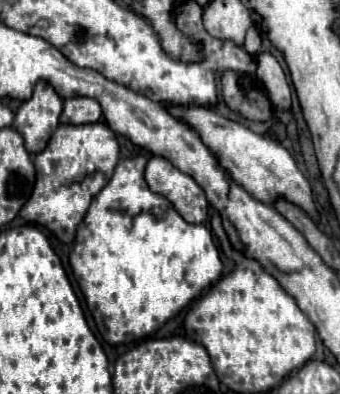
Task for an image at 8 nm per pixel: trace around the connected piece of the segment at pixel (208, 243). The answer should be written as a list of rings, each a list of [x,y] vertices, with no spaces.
[[[144,156],[119,160],[110,182],[92,200],[86,218],[78,226],[76,246],[69,257],[86,306],[108,344],[124,344],[153,335],[222,274],[222,260],[210,230],[204,224],[188,224],[164,196],[148,188],[144,180],[146,162],[148,158]]]

